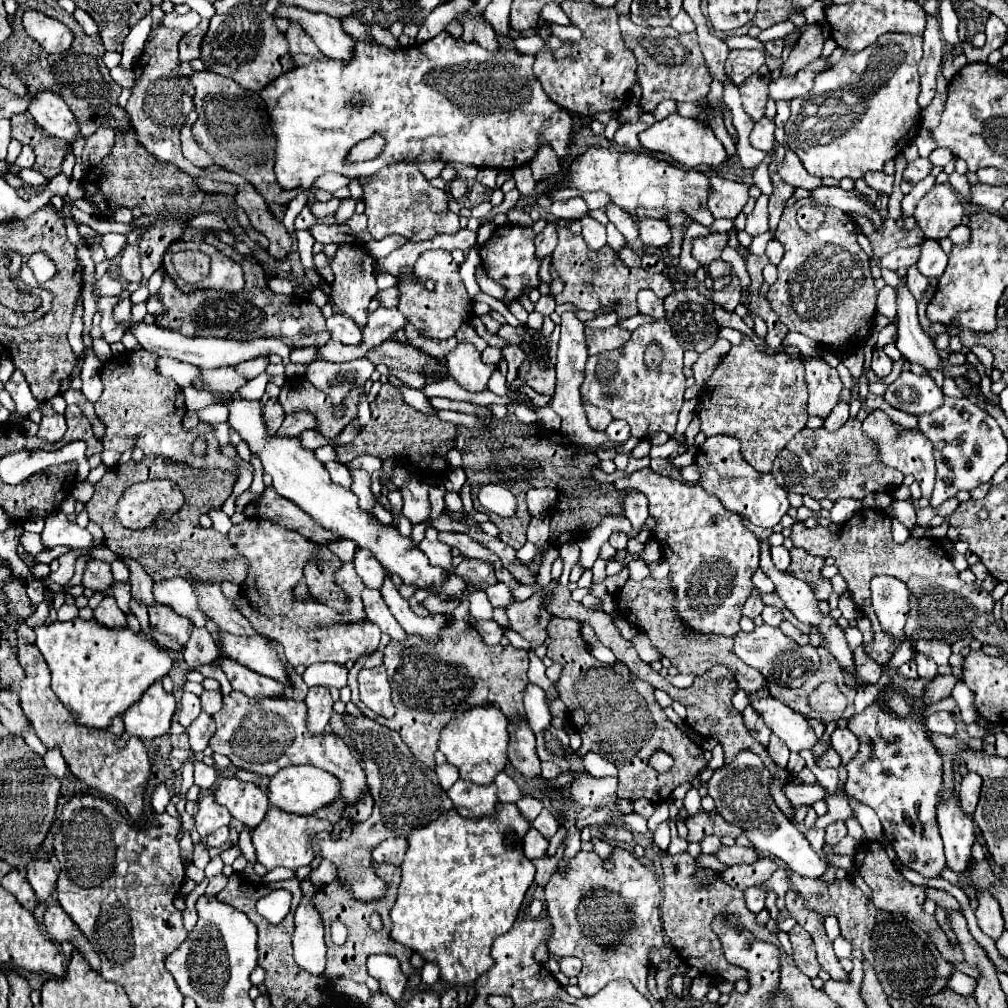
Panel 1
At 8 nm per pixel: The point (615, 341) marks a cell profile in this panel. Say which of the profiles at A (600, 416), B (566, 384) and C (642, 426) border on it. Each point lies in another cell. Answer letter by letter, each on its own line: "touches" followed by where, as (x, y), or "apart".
A: apart
B: touches (586, 342)
C: touches (611, 350)

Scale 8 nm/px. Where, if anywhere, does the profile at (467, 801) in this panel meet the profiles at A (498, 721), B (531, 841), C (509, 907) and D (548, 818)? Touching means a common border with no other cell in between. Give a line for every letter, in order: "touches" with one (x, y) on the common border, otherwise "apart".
A: touches (475, 782)
B: apart
C: touches (476, 818)
D: apart

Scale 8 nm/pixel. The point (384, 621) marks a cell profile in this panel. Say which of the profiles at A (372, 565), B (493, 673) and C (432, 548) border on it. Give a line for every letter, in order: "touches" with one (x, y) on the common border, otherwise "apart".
A: touches (372, 588)
B: touches (401, 641)
C: apart

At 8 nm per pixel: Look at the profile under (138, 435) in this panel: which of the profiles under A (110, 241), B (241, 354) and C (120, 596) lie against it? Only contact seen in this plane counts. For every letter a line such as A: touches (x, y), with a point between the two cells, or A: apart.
A: apart
B: touches (151, 352)
C: apart

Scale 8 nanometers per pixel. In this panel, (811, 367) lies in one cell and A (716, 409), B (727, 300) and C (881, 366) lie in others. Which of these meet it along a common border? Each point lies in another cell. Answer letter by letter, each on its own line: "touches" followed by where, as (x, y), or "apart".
A: touches (807, 388)
B: apart
C: apart

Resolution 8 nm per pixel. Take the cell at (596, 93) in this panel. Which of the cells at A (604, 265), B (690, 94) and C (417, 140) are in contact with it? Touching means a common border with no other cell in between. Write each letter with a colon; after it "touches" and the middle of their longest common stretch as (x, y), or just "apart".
A: apart
B: touches (627, 48)
C: touches (544, 90)

